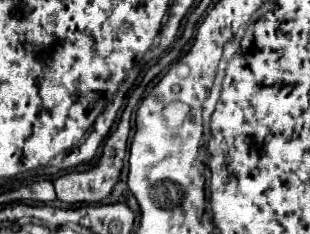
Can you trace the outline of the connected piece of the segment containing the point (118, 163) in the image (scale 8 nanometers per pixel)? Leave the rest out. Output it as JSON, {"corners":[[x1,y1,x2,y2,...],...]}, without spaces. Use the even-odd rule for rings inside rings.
{"corners":[[130,102,130,106,124,110,116,130,108,136,108,140,106,140,106,144,102,148,102,156,98,160,98,166,94,166,92,170,86,170,86,172,70,172,70,174,64,174,64,176,54,180,54,188,56,188,58,200,62,200,66,204,82,204,82,202,96,204,96,202,102,202,104,198,110,196,114,184,120,178,120,170,122,170,122,164,124,164,126,142,128,142,128,136,130,136,130,116,132,116,132,110,134,110,134,102]]}

